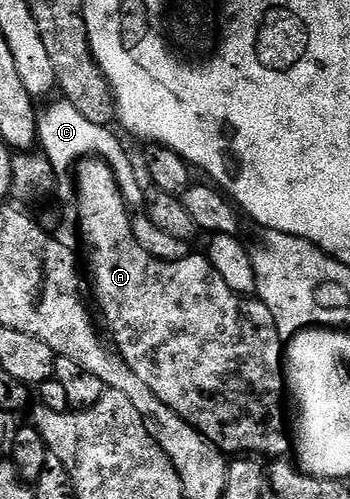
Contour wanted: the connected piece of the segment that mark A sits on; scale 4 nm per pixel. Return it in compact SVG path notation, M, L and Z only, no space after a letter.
M84 158L78 163L77 206L94 298L114 337L113 349L121 354L128 368L223 455L246 456L249 450L255 450L266 460L278 460L289 450L291 453L292 442L286 439L286 418L282 415L284 339L261 298L232 292L220 272L212 268L210 259L201 253L191 253L189 258L175 262L148 256L136 242L131 207L118 187L113 168L103 158Z

